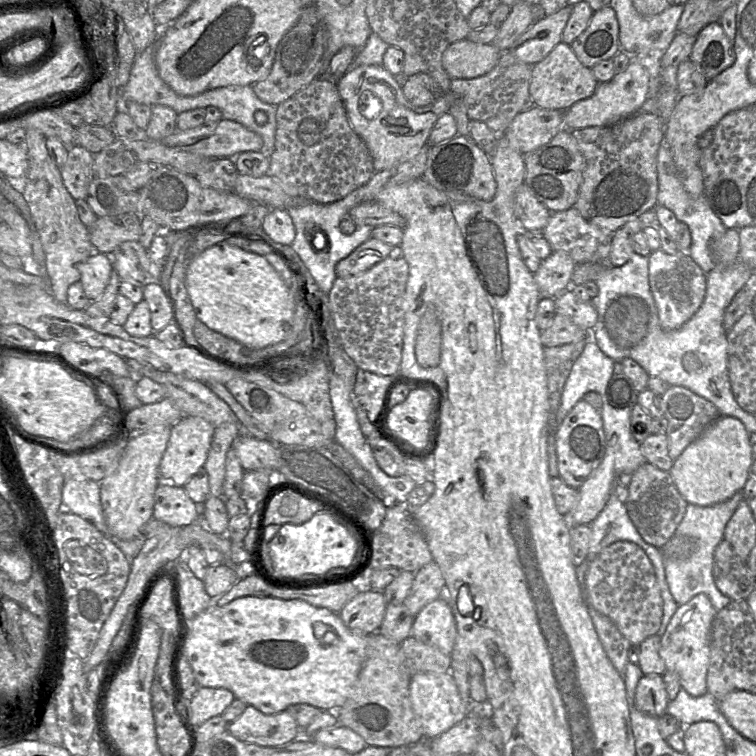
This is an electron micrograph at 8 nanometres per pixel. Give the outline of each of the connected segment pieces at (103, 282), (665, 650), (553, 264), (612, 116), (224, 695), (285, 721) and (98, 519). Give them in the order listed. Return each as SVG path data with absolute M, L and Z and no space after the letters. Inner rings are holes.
M95 251L83 263L80 263L82 287L90 301L97 300L107 286L113 263L111 255Z
M698 594L686 604L678 607L661 638L660 657L666 665L666 671L675 672L681 684L691 696L699 697L707 693L707 673L710 662L710 634L716 610L706 594Z
M561 251L552 252L548 258L541 260L533 277L542 298L556 298L569 289L575 267L574 260Z
M632 60L623 73L616 74L607 83L599 83L591 97L572 105L564 113L564 128L578 130L588 127L604 127L640 112L650 93L650 76L644 62Z
M194 683L181 694L180 705L186 718L198 727L208 719L220 716L234 699L228 689Z
M247 705L244 712L235 721L228 724L227 730L237 739L259 746L275 747L297 739L301 729L295 719L285 710L267 715L253 706Z
M66 479L62 488L60 513L71 512L90 521L108 535L108 527L100 500L99 483L91 479Z

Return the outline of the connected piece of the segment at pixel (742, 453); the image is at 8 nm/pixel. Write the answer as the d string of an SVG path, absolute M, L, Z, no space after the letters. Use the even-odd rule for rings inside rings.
M722 416L682 452L669 473L678 492L688 504L711 506L743 490L751 476L754 458L750 434L742 421Z

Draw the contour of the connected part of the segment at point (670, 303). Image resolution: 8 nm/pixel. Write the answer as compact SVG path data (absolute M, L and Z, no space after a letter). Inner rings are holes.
M657 250L649 256L649 285L658 312L660 326L675 330L685 324L701 306L707 287L707 274L690 256L689 251L670 255Z

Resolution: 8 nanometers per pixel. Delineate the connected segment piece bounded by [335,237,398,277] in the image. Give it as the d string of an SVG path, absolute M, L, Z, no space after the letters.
M370 237L359 247L357 247L349 256L339 261L335 267L336 277L349 277L357 274L361 274L377 263L383 261L388 256L394 254L394 250L398 248L393 248L391 245L384 243L378 239Z

